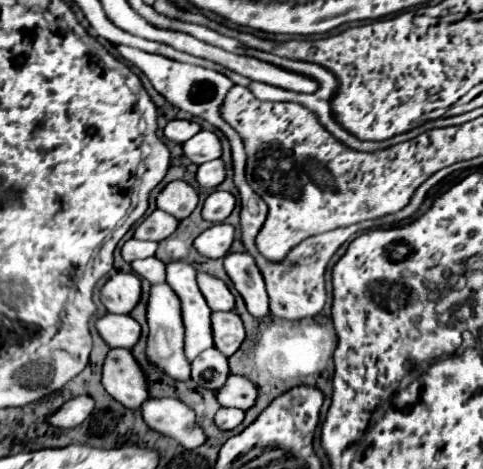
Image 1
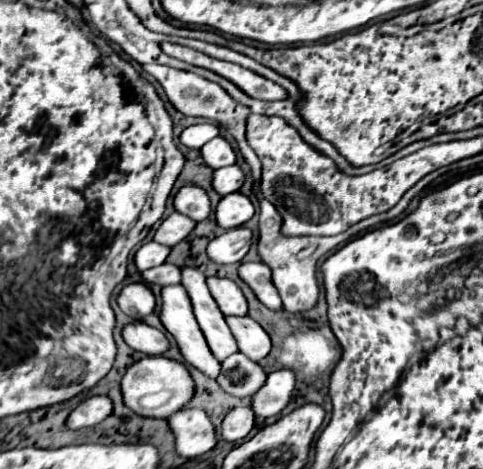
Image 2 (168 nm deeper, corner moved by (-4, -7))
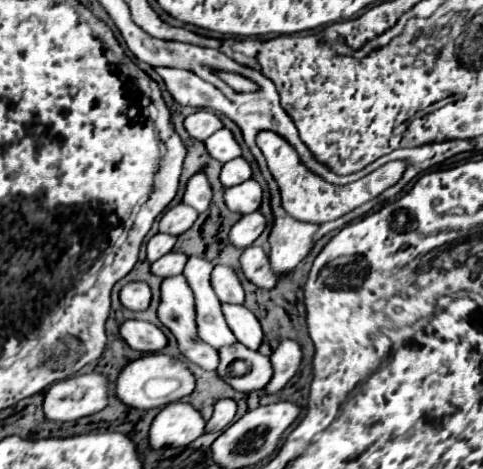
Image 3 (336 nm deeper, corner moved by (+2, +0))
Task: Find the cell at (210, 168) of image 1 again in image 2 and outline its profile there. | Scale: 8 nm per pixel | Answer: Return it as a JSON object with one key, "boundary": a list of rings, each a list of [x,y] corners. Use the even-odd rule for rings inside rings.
{"boundary":[[[229,165],[229,167],[221,167],[221,169],[215,169],[213,173],[213,189],[219,193],[219,195],[229,195],[229,193],[235,193],[239,191],[243,183],[243,171],[237,167],[237,165]]]}

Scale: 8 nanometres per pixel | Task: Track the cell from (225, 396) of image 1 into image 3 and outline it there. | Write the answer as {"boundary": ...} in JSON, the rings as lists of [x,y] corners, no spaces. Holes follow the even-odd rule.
{"boundary":[[[281,338],[279,346],[271,352],[269,358],[273,358],[273,378],[267,384],[265,392],[275,394],[299,370],[299,364],[301,364],[301,346],[295,340]]]}

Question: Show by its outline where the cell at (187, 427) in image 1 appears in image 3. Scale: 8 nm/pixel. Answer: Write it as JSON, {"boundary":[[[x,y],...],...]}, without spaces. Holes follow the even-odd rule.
{"boundary":[[[173,402],[153,418],[149,428],[149,446],[153,450],[183,448],[199,438],[205,432],[203,428],[205,420],[193,406],[185,402]]]}

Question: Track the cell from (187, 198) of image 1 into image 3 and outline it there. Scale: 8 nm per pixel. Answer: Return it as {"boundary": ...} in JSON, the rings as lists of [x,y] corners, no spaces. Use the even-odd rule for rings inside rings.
{"boundary":[[[201,172],[195,174],[187,184],[183,202],[189,204],[191,208],[195,208],[197,212],[205,212],[211,204],[211,198],[213,198],[213,190],[211,190],[211,184],[209,184],[207,176],[201,174]]]}

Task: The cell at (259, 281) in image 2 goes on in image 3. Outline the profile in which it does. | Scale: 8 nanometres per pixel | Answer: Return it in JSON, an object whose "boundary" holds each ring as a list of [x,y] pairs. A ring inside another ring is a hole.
{"boundary":[[[249,246],[241,254],[243,274],[259,288],[271,290],[277,284],[277,274],[271,270],[269,258],[259,246]]]}

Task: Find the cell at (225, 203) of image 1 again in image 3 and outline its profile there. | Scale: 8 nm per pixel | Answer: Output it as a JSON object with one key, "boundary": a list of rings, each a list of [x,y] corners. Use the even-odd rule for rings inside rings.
{"boundary":[[[245,180],[237,186],[225,188],[225,204],[229,210],[241,212],[241,214],[251,214],[259,210],[263,200],[263,190],[257,180]]]}

